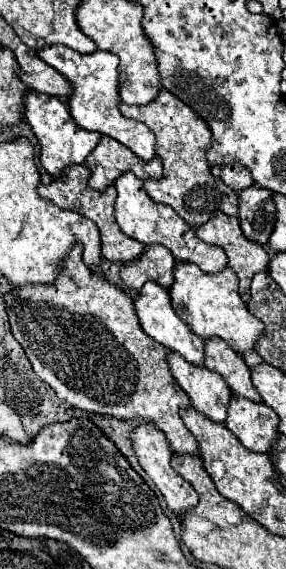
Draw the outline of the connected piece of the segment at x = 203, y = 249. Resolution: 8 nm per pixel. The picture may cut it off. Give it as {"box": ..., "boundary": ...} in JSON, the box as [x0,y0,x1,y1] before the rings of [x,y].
{"box":[115,172,227,272],"boundary":[[[125,172],[121,178],[117,178],[115,188],[117,188],[115,218],[127,236],[131,236],[133,240],[137,240],[145,246],[161,244],[173,252],[177,262],[197,264],[203,272],[219,272],[219,270],[227,268],[227,254],[219,246],[211,246],[211,244],[205,244],[203,240],[195,238],[195,230],[191,230],[191,226],[187,222],[183,222],[183,218],[179,218],[171,206],[155,204],[147,196],[147,192],[143,188],[143,180],[139,180],[135,174]]]}

